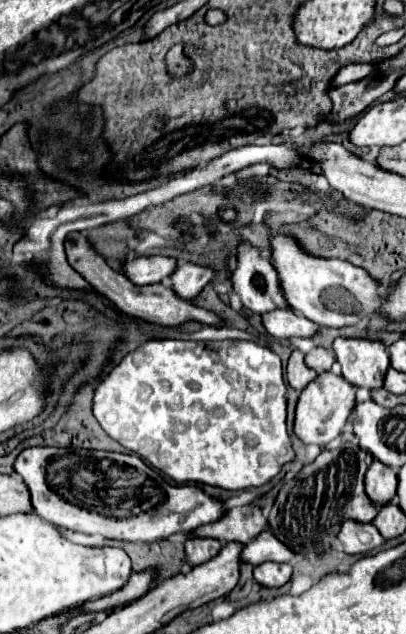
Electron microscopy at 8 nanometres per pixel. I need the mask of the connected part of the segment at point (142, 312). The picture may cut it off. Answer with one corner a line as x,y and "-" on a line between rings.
72,232
72,234
68,234
64,246
66,246
66,256
68,256
70,266
78,274
82,274
88,284
92,284
98,292
102,292
108,300
112,300
122,312
126,312
130,316
140,316
140,318
144,318
148,322
156,322
156,324
162,324
162,326
178,326
178,324
188,322
188,320
198,320
198,322
208,324
208,326
222,326
222,322
220,322
220,318
216,314
184,302
182,298
178,298
172,292
172,288
166,282
164,284
162,282
152,284
152,286
136,286
136,284
132,284
124,274
114,272
104,262
104,258
92,250
86,236
82,236
78,232

